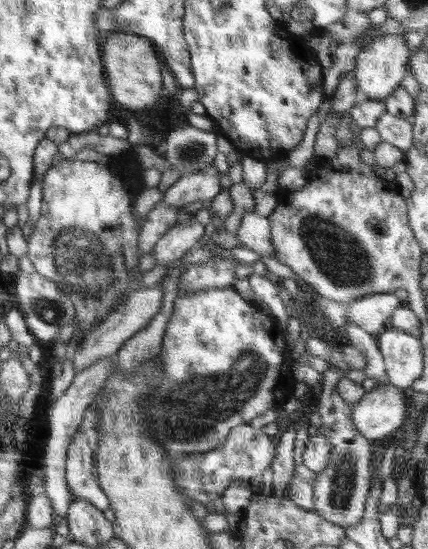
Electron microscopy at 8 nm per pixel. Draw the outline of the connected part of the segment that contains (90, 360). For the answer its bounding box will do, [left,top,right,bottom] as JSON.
[74,284,162,372]

